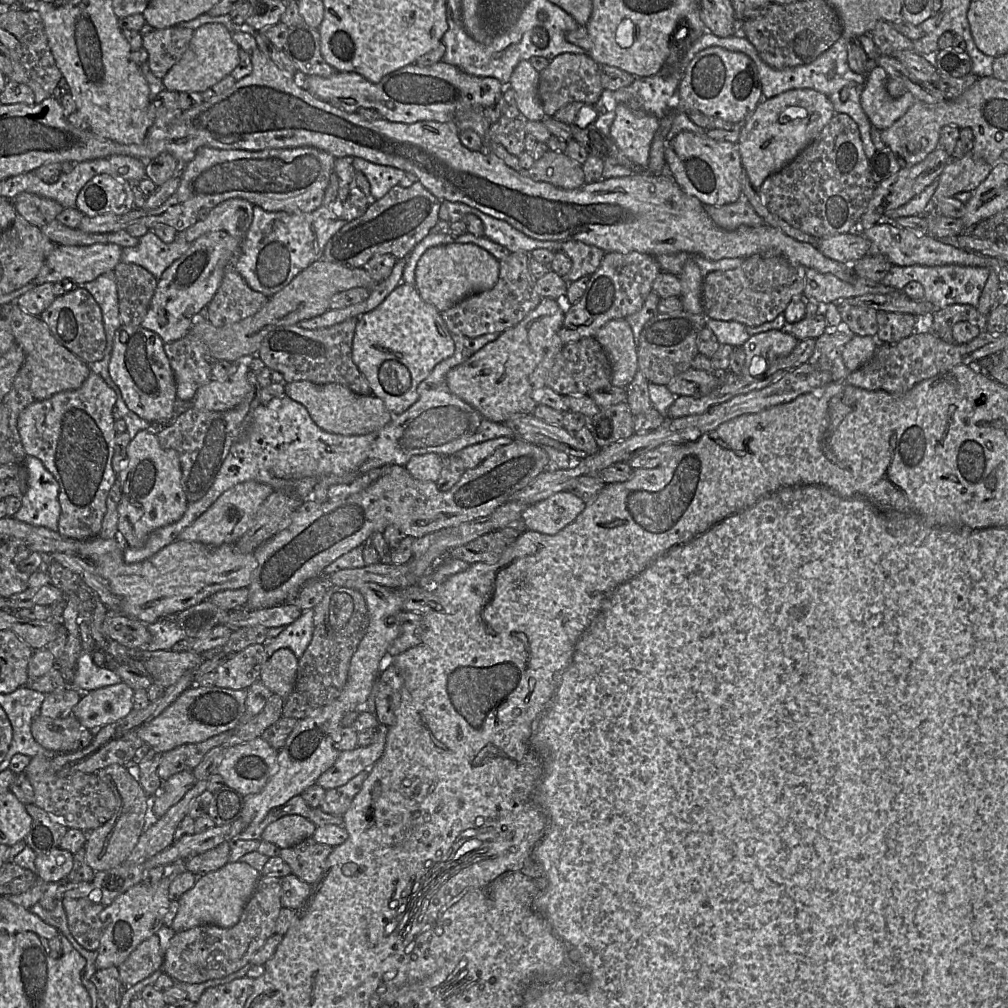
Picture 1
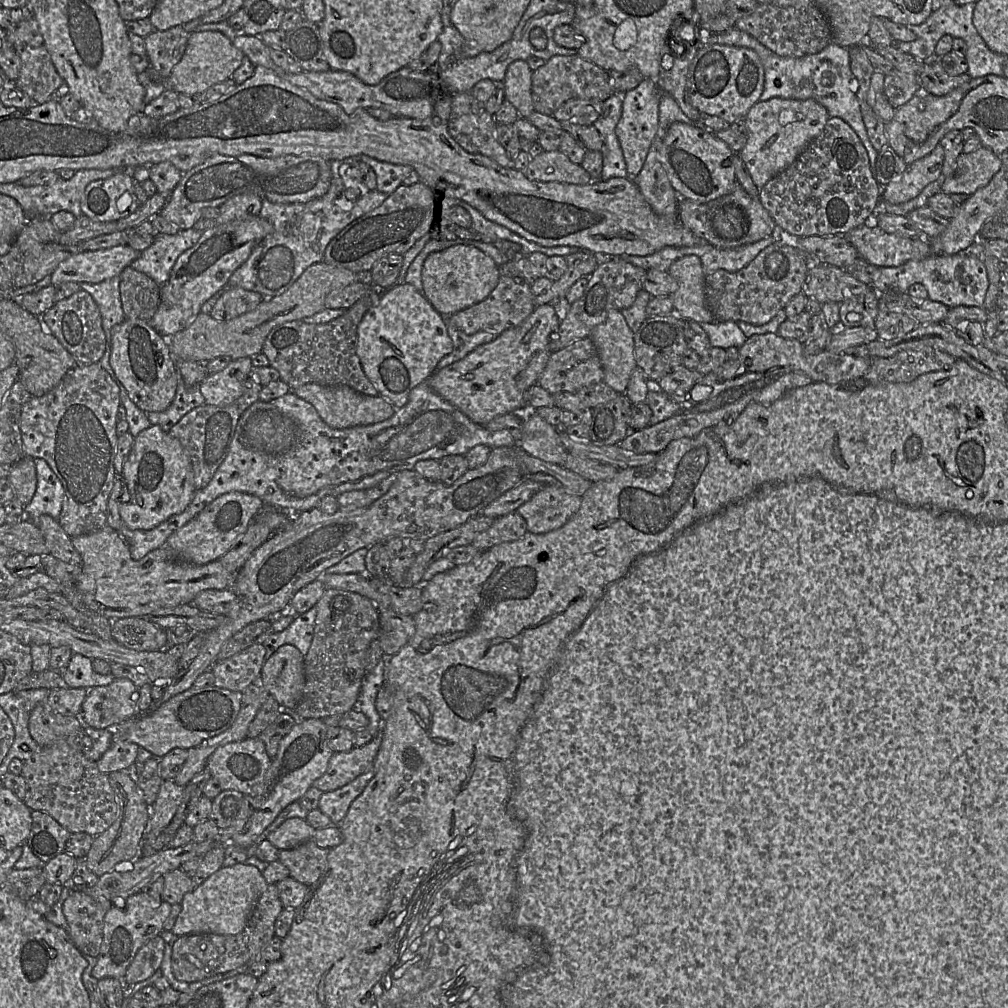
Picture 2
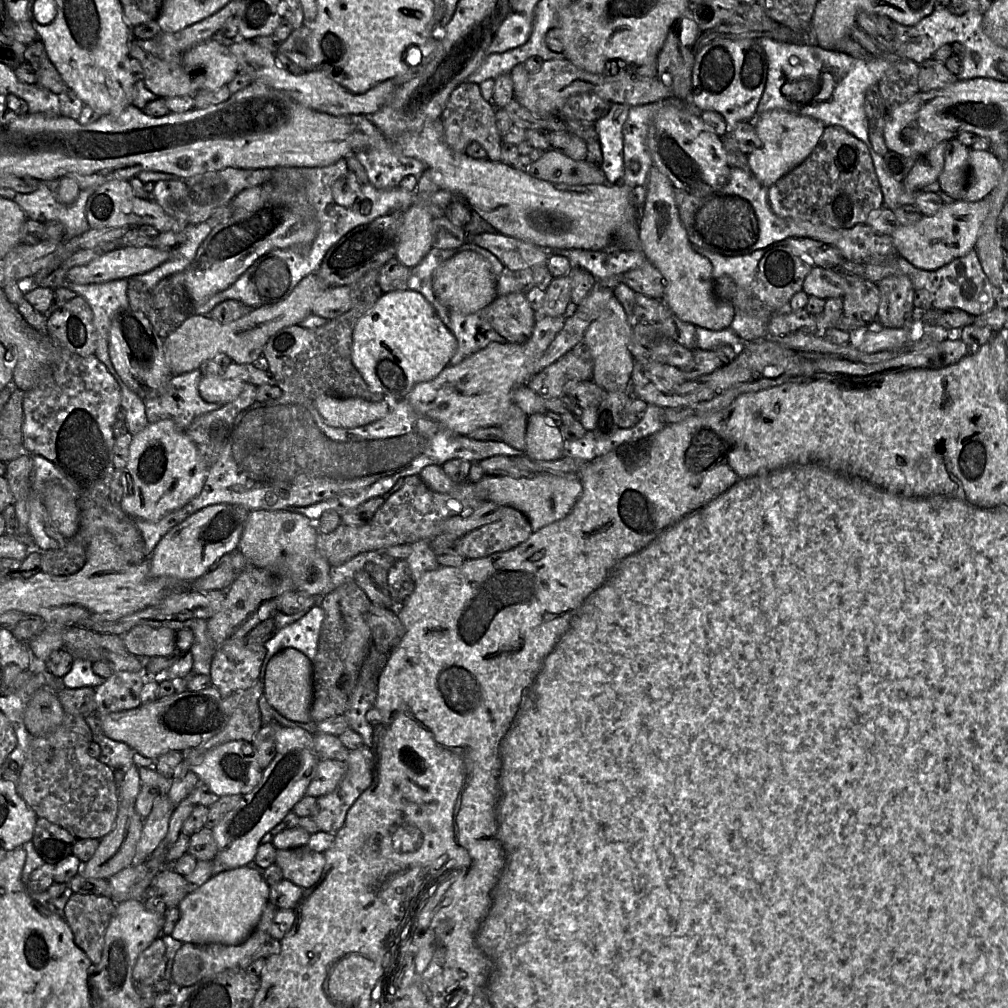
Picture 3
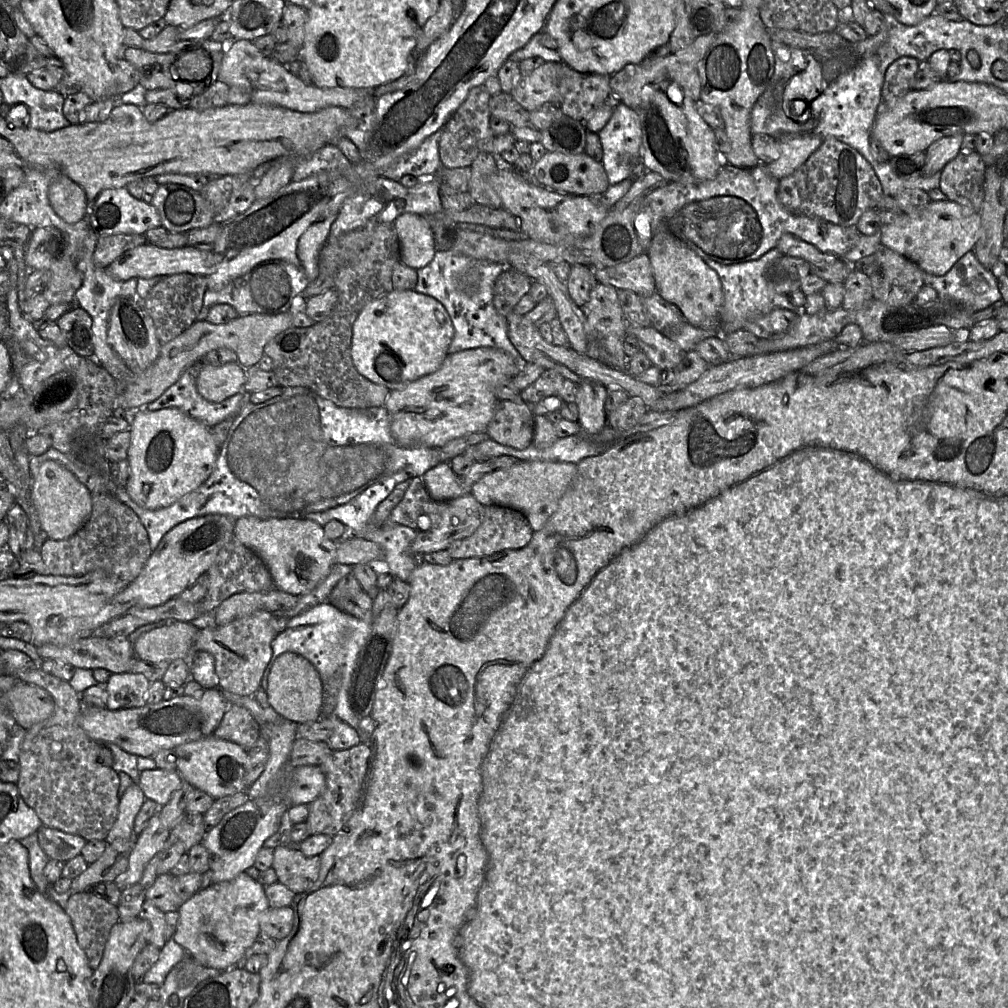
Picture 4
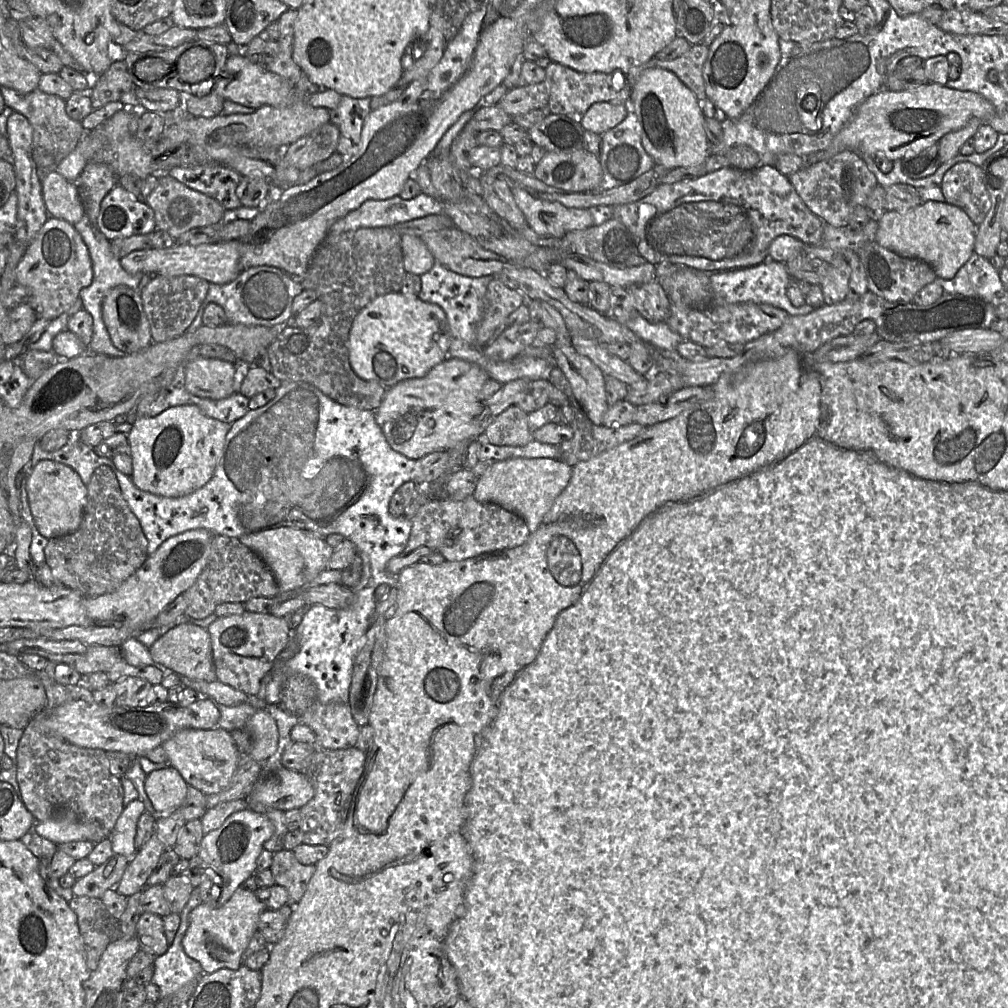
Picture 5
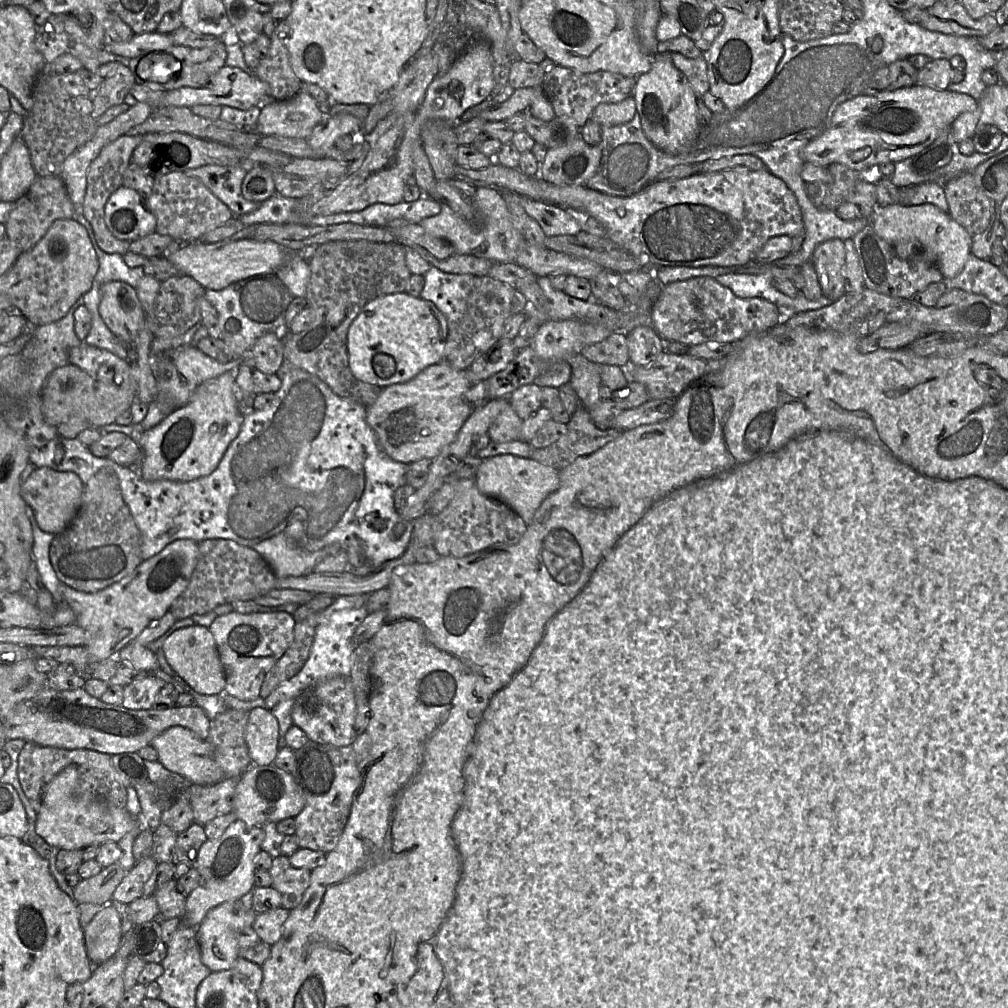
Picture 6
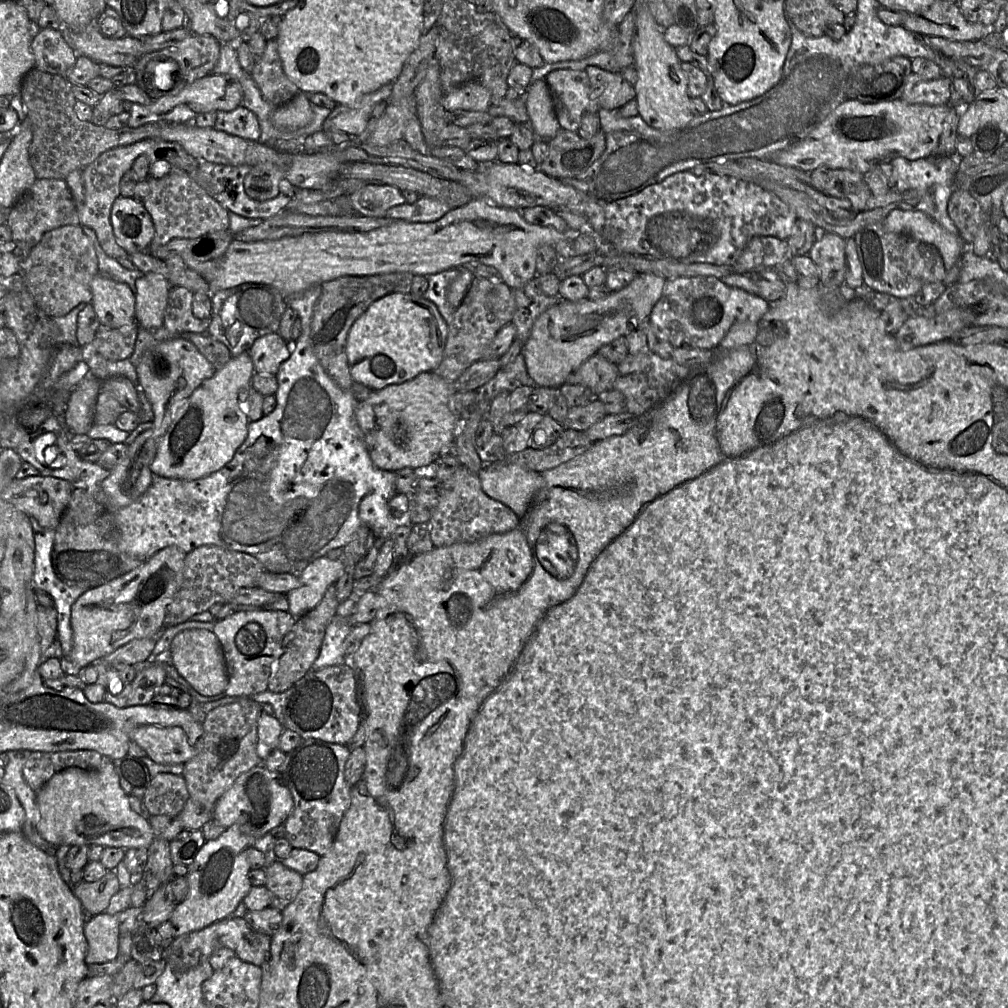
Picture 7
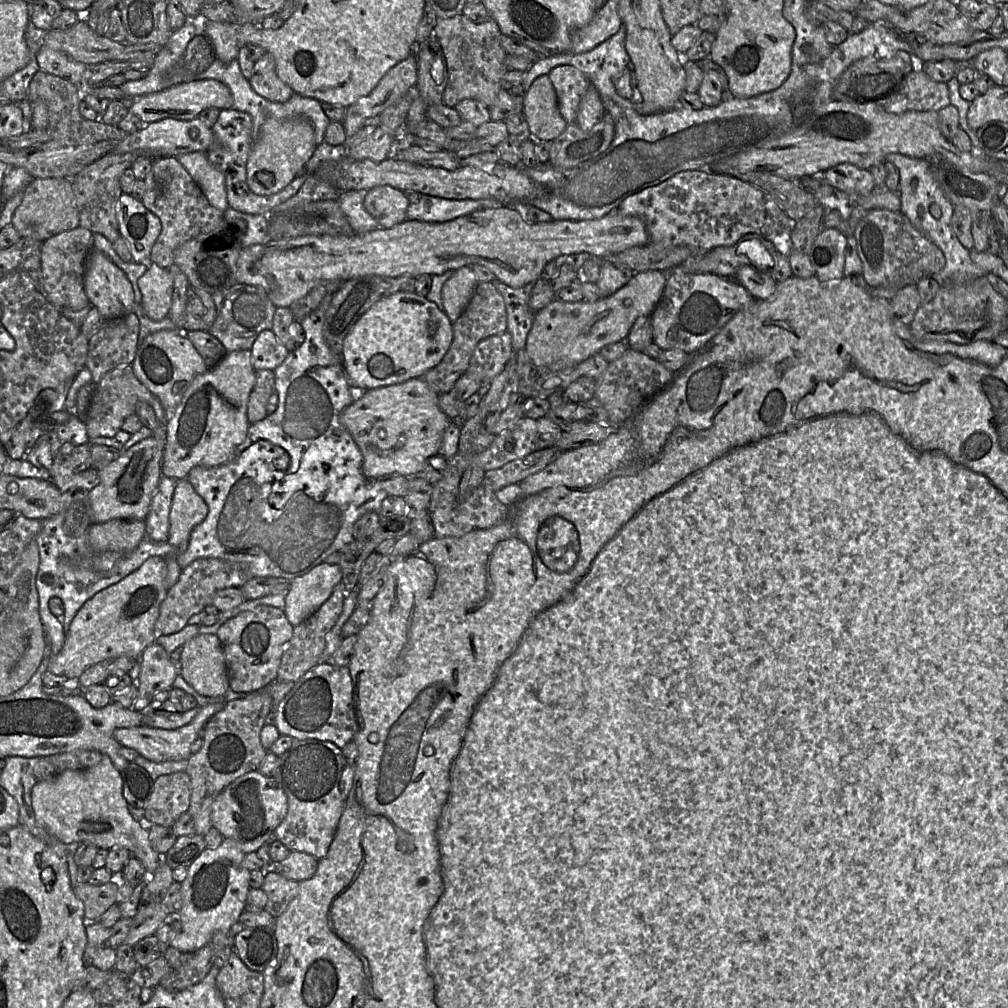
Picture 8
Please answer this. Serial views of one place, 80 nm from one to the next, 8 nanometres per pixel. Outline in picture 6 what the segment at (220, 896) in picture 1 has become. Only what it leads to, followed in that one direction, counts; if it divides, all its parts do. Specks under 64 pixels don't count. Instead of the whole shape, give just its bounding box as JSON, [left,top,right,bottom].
[196,899,257,973]

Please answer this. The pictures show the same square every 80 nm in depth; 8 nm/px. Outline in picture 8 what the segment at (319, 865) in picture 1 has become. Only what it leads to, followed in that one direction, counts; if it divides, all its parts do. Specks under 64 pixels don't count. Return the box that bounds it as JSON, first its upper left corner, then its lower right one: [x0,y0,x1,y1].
[261,871,299,917]

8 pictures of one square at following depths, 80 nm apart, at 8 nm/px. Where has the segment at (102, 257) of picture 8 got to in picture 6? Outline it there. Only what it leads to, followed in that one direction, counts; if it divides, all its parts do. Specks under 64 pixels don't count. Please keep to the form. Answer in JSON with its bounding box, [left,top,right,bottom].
[98,281,145,347]

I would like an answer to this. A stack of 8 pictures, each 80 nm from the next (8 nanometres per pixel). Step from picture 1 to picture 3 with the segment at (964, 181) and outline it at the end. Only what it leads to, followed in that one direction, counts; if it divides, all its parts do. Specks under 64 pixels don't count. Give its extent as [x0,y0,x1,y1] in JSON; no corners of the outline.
[965,150,1003,202]

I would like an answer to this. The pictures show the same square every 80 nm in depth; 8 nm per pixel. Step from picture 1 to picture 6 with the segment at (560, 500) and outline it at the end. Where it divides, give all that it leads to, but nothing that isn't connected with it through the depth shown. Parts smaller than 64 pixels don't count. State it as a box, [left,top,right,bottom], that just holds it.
[475,454,560,525]

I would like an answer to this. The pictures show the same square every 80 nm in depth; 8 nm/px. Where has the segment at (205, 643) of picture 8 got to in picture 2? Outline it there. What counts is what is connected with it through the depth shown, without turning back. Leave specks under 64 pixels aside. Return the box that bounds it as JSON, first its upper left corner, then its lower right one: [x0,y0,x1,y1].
[111,617,167,651]

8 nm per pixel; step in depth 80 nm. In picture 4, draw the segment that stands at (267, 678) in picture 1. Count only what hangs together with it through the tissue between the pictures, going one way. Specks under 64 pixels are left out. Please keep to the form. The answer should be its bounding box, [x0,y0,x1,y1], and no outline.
[266,652,323,724]

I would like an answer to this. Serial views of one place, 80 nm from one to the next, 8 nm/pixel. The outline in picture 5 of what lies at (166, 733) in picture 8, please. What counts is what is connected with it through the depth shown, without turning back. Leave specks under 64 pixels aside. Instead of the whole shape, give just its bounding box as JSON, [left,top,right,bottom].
[161,727,241,795]

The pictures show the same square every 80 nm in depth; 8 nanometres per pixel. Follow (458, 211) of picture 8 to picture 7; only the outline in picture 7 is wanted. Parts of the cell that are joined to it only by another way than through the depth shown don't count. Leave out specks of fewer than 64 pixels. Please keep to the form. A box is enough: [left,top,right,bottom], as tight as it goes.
[385,196,452,223]

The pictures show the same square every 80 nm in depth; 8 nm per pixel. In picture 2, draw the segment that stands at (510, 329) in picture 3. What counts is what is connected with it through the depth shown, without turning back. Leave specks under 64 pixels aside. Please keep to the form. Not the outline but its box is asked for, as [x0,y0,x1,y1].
[448,275,536,335]

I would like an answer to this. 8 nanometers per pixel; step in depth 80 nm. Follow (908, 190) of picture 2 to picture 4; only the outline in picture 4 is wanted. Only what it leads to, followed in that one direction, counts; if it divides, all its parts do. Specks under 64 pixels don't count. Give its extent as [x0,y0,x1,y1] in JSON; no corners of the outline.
[922,135,964,177]

